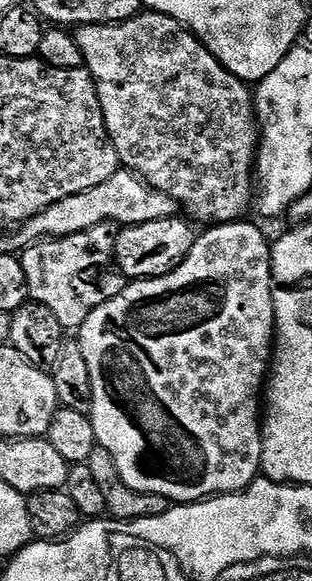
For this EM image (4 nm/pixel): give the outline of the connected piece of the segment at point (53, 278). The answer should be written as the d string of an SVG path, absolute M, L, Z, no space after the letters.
M98 224L77 234L40 240L21 252L30 299L53 312L64 330L82 328L85 318L105 302L117 298L125 287L122 272L113 267L116 225Z

